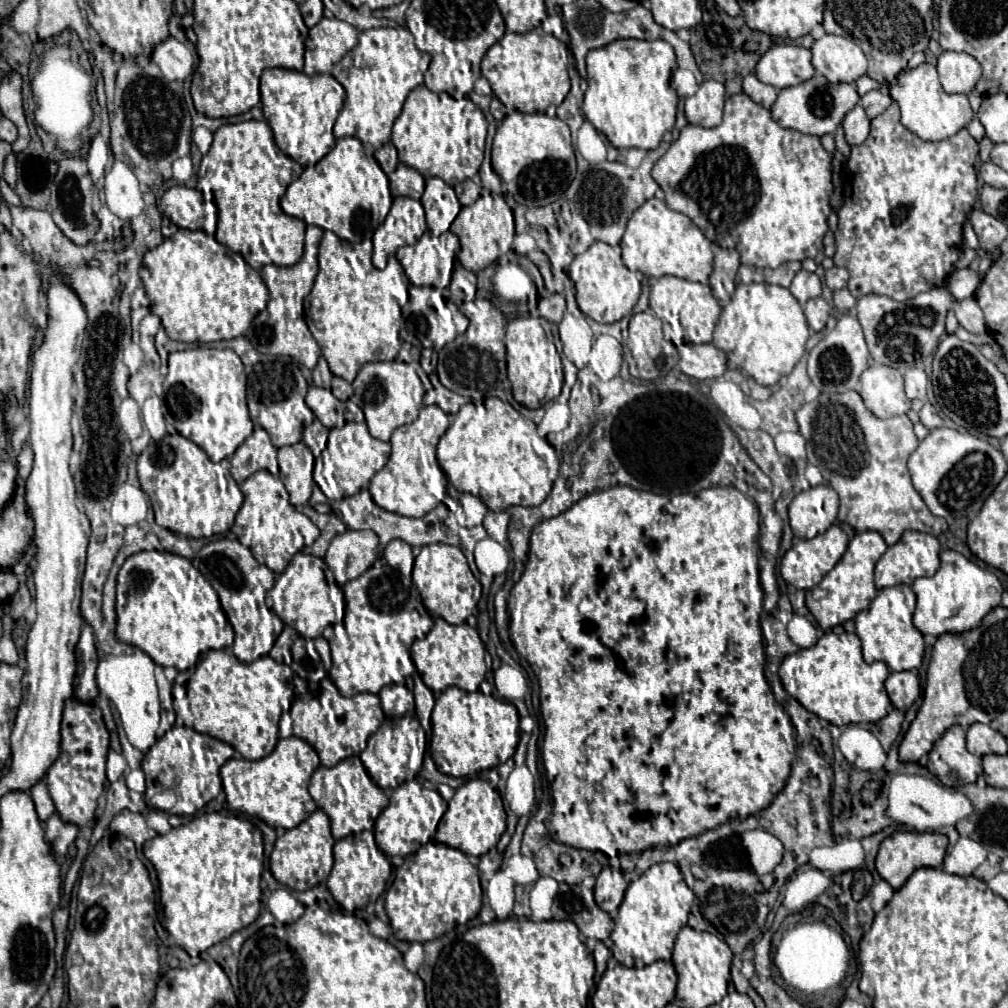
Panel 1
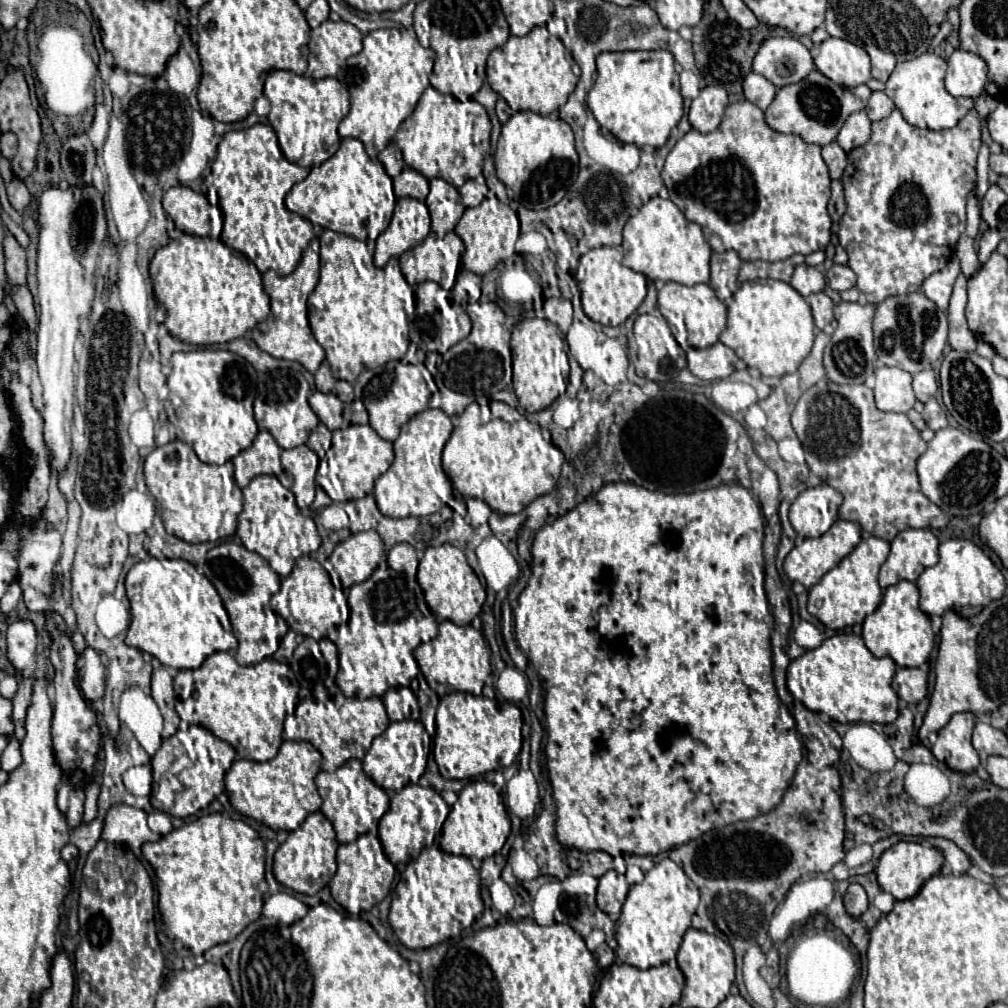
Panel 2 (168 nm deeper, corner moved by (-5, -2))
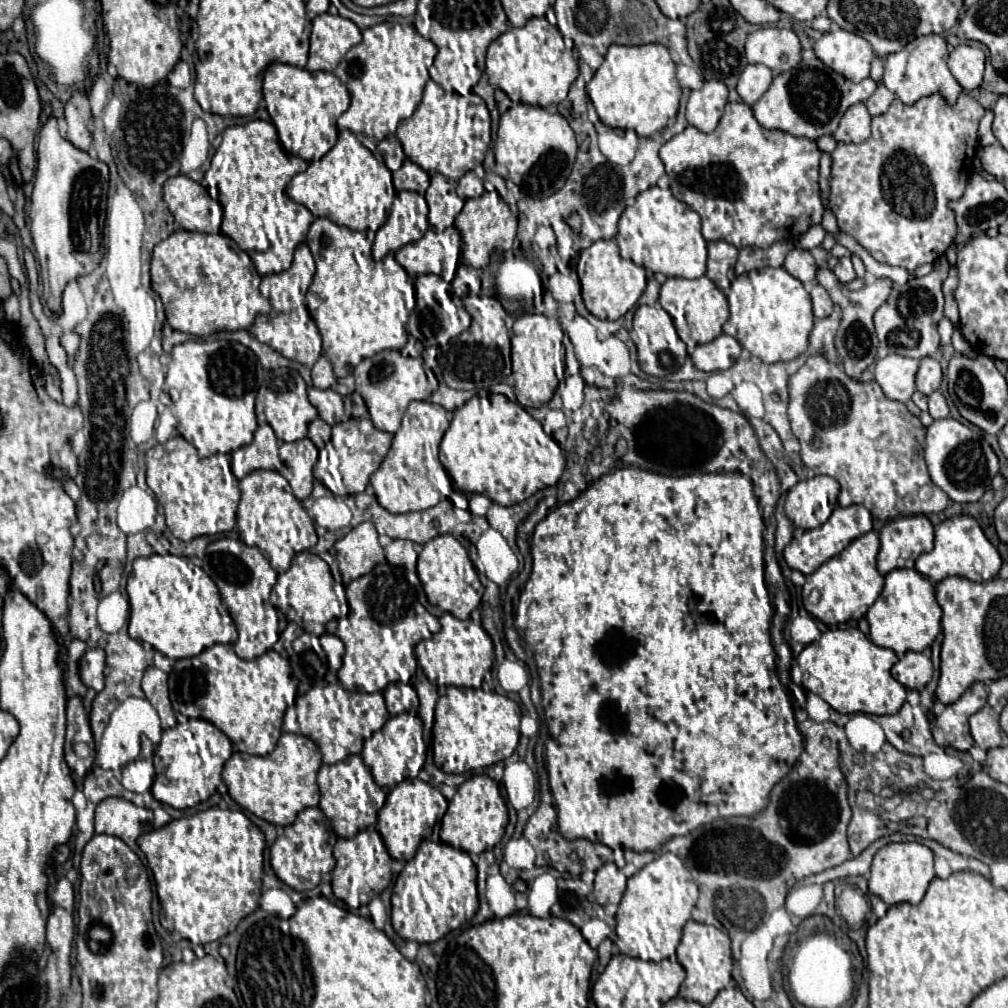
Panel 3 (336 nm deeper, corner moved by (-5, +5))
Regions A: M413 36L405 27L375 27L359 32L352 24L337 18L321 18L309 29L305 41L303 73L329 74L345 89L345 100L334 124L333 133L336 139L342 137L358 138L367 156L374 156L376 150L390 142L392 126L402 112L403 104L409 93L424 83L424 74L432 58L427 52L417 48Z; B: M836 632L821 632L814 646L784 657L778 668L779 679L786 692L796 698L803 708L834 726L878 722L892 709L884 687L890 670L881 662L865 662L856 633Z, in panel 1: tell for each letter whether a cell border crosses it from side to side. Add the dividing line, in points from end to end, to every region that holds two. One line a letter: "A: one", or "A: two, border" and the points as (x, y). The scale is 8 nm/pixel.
A: two, border (359, 32), (357, 42), (332, 66), (331, 72)
B: one

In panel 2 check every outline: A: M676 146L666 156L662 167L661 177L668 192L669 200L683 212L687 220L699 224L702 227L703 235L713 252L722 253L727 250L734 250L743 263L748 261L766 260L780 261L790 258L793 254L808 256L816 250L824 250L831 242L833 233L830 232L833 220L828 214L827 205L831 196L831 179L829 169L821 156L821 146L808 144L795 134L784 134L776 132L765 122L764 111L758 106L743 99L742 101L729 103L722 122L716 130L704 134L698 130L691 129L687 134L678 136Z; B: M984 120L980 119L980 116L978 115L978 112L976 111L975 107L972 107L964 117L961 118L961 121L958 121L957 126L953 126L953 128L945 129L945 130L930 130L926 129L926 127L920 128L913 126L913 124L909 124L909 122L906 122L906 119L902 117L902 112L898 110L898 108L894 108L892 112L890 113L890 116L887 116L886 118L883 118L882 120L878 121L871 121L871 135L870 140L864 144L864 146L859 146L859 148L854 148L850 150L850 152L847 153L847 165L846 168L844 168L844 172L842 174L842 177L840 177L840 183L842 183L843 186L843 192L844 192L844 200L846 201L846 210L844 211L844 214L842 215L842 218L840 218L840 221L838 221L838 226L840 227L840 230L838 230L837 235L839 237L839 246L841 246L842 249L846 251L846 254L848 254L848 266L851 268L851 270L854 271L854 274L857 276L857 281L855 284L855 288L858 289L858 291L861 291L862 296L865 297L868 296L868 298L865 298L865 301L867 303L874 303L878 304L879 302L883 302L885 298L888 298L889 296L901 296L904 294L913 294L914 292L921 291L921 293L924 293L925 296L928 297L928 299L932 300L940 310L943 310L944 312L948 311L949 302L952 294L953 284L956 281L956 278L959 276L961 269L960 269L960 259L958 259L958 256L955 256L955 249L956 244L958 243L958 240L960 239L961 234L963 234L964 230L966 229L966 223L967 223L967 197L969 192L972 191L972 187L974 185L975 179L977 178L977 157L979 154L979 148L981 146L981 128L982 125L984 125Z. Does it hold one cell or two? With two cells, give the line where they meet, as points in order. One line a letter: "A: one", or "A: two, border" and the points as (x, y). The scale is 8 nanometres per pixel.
A: one
B: two, border (954, 255), (920, 285), (921, 290)

